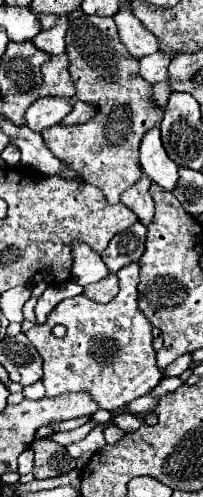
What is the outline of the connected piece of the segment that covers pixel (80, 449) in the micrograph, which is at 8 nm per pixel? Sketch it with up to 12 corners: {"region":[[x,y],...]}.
{"region":[[104,424],[96,426],[82,442],[68,452],[80,458],[86,452],[98,452],[106,446]]}

